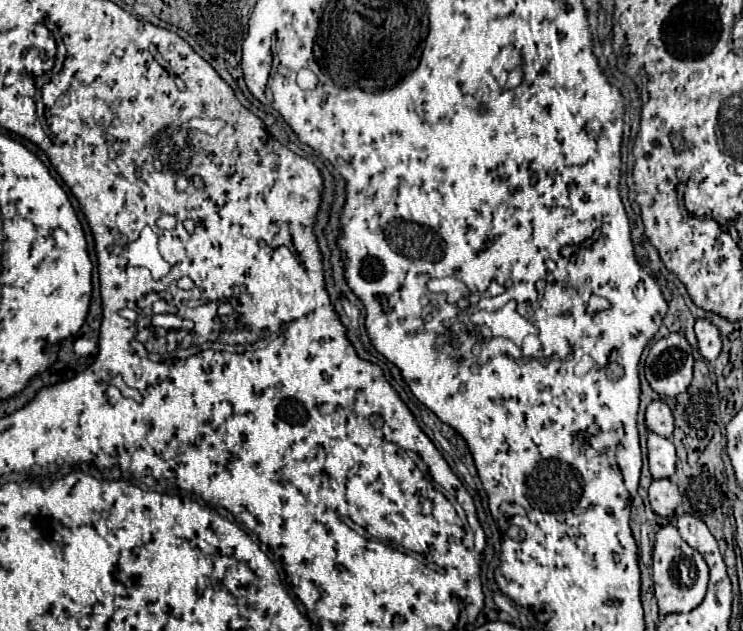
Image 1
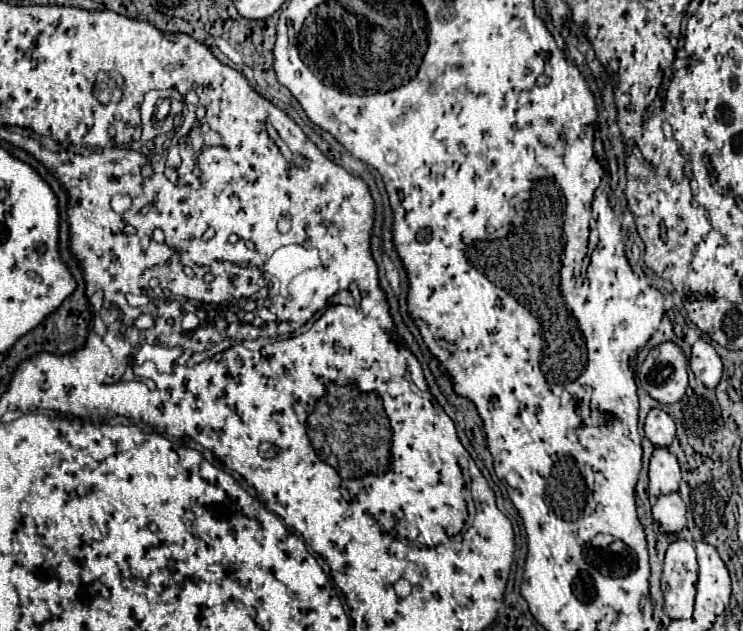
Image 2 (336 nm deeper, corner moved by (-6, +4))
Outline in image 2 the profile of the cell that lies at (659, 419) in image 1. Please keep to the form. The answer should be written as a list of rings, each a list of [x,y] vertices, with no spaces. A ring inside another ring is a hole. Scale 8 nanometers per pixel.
[[[651,410],[645,420],[645,436],[653,446],[671,446],[675,438],[675,422],[663,410]]]

